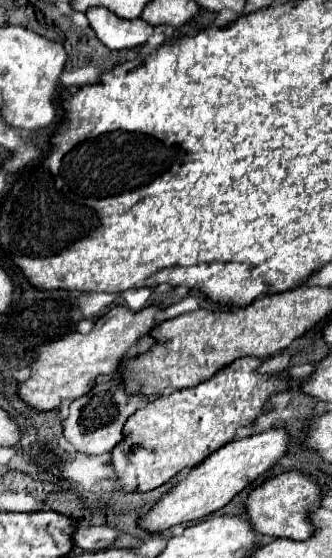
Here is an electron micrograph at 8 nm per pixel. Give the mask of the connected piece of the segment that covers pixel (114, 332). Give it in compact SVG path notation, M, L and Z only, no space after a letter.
M112 307L94 323L90 333L82 335L74 331L72 335L64 335L52 343L36 347L30 363L30 377L16 389L18 397L36 411L52 411L62 401L74 401L76 397L86 395L96 385L100 375L112 375L122 359L140 355L152 347L152 337L148 331L156 325L154 317L158 311L160 307L144 307L142 311Z

